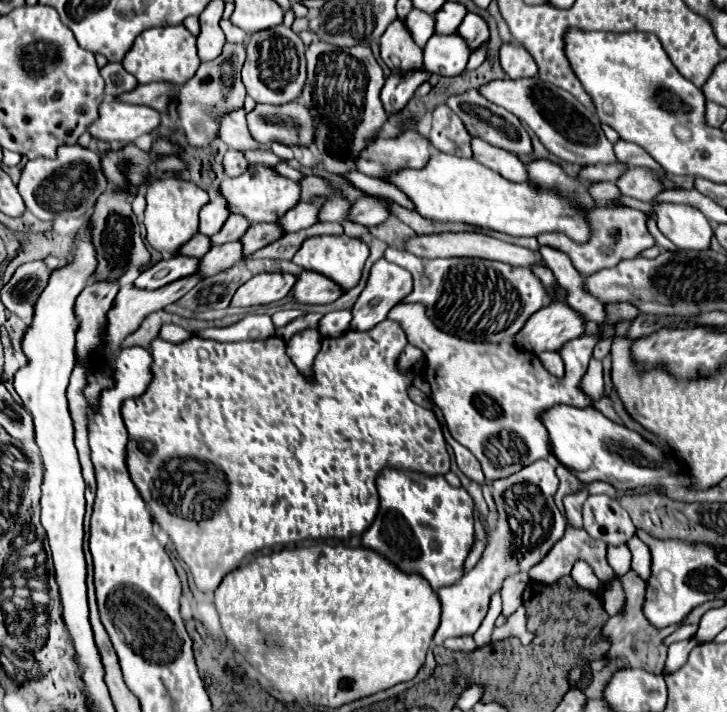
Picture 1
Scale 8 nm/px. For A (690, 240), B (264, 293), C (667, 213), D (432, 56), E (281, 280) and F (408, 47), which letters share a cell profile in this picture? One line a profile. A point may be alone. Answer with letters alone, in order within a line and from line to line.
A C
B E
D
F

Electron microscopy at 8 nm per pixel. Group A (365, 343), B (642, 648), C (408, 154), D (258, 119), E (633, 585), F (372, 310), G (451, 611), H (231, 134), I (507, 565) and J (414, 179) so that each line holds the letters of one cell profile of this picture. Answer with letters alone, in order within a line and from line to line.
A
B E
C
D
F
G I
H
J

